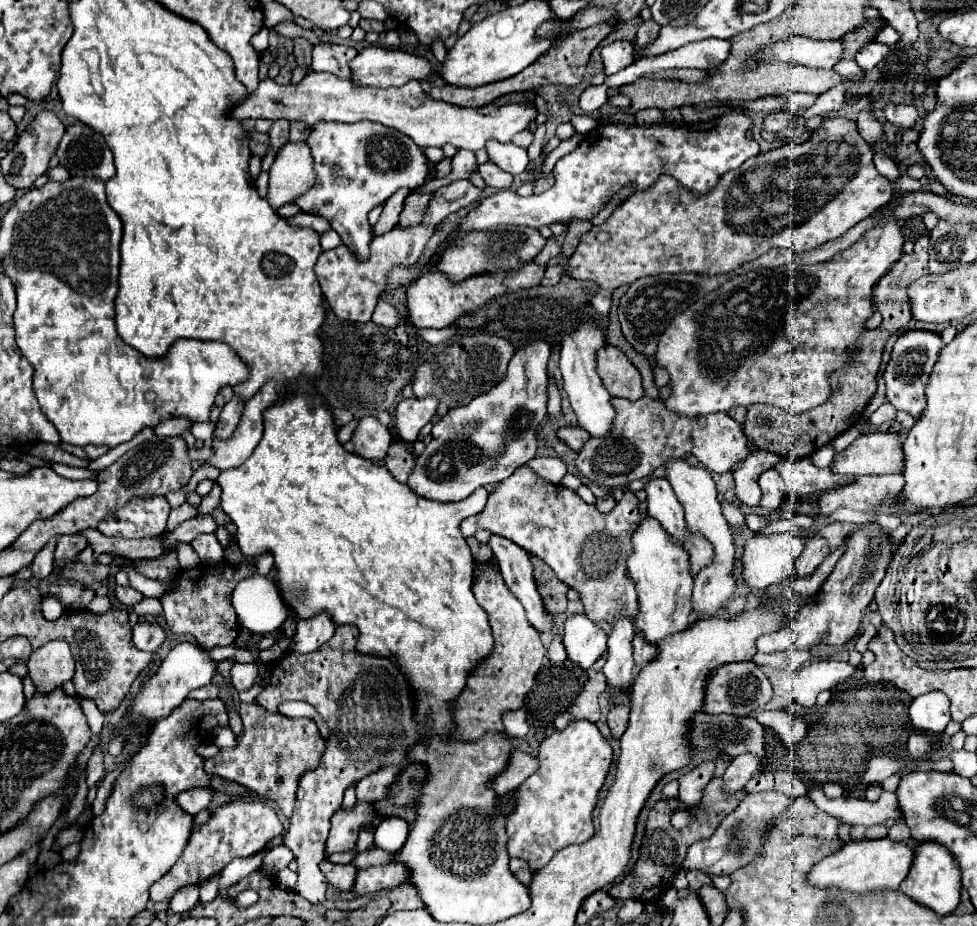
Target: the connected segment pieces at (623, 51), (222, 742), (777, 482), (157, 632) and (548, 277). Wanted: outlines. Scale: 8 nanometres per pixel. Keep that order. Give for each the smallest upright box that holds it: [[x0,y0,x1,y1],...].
[[602,41,634,75],[212,727,236,747],[758,471,786,509],[132,623,166,653],[542,265,564,285]]

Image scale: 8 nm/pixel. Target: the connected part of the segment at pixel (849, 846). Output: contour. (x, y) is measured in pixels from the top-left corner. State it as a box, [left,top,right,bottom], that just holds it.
[808,837,914,893]

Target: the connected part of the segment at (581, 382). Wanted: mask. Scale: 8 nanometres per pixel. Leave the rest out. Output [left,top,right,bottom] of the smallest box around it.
[560,323,616,435]

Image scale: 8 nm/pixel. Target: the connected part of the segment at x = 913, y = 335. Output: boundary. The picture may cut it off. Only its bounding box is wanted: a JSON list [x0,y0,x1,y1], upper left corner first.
[884,331,942,419]

